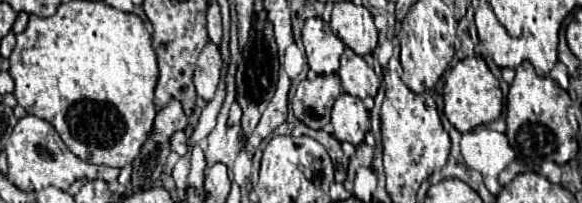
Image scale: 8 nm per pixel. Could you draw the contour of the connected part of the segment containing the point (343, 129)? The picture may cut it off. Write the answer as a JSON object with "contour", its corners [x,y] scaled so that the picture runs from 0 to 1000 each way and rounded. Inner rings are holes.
{"contour":[[[586,463],[576,493],[569,552],[569,611],[576,631],[572,670],[582,700],[600,700],[607,719],[617,719],[627,690],[627,660],[637,621],[634,552],[627,542],[624,493],[600,463]]]}

